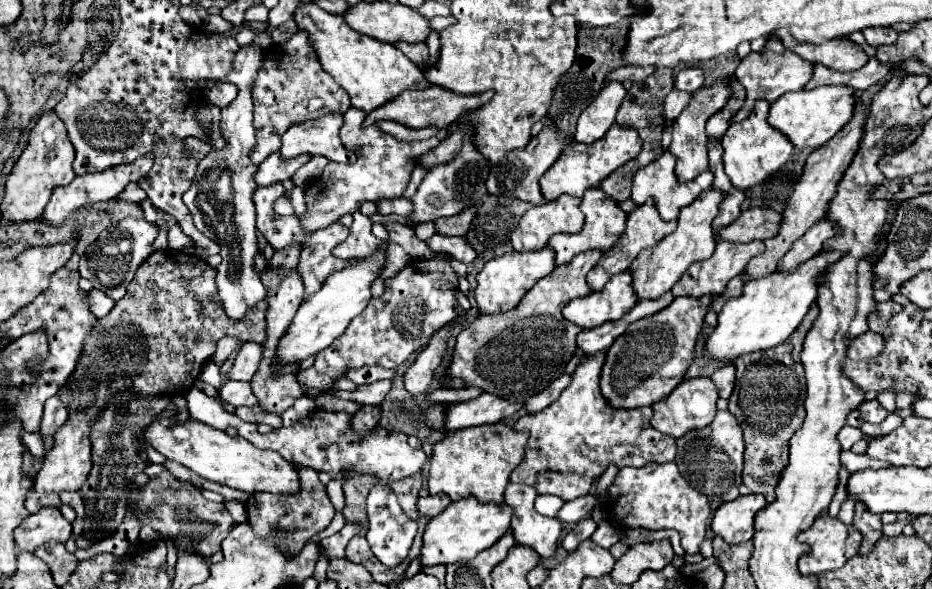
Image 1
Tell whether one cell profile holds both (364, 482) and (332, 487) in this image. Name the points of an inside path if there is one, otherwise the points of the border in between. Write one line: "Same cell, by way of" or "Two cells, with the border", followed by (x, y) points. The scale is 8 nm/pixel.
Two cells, with the border (342, 481), (343, 492), (346, 500), (346, 504), (342, 512)

